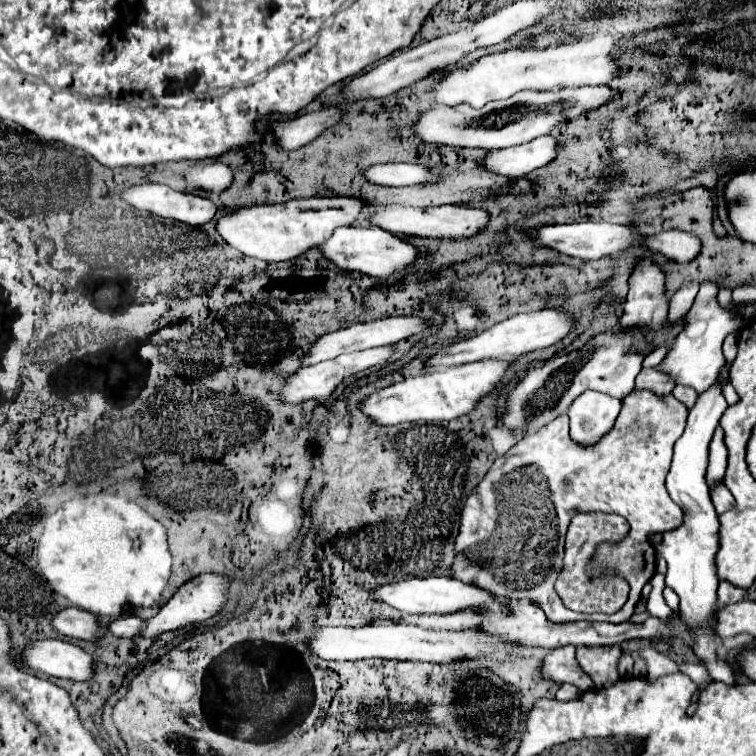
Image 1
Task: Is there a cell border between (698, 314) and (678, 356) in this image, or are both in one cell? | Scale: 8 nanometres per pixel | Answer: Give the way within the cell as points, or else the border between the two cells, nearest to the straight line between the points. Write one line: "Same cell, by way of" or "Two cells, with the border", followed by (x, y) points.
Same cell, by way of (717, 314), (703, 352)

